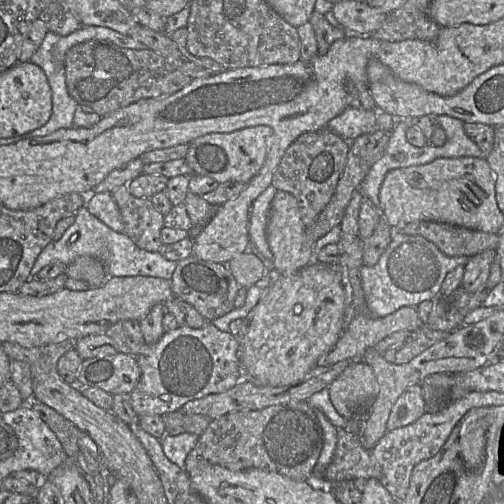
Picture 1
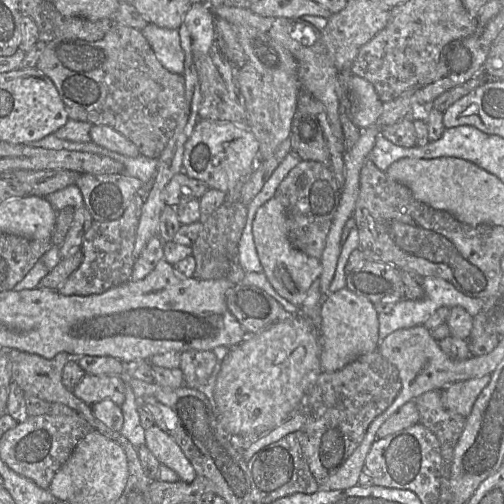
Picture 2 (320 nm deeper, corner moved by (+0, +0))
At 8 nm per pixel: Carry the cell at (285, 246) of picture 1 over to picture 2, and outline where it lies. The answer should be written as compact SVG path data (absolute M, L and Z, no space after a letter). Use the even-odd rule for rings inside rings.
M275 197L257 210L252 224L252 232L257 255L268 281L276 292L294 304L300 313L309 287L322 274L321 260L308 256L291 244L288 237L285 207Z

